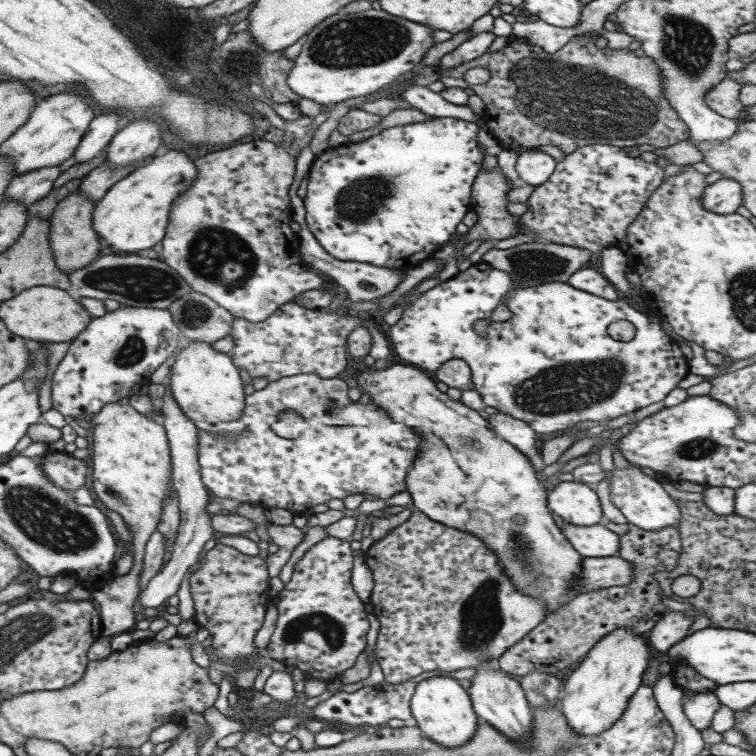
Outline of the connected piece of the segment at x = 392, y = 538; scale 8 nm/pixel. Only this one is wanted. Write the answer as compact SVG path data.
M414 509L413 513L408 517L406 522L398 524L391 534L380 541L372 544L368 550L363 552L366 565L372 570L372 579L375 579L375 588L372 588L371 597L368 601L372 605L376 618L380 621L380 630L376 641L375 660L380 665L382 673L384 673L385 683L402 684L409 682L411 678L416 678L424 672L432 672L432 670L440 670L440 672L456 672L456 670L464 670L464 668L476 668L480 666L480 660L488 660L488 658L499 659L510 646L518 644L522 638L534 630L546 614L546 606L544 600L540 598L532 598L532 596L524 596L522 592L516 590L514 582L504 574L502 566L498 564L498 556L488 550L480 539L471 536L469 533L449 528L446 524L436 522L428 518L426 514L418 509Z

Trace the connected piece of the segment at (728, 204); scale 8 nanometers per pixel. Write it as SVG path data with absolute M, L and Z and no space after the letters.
M722 178L706 185L701 196L701 203L706 210L714 214L729 215L736 213L742 204L742 186L732 178Z

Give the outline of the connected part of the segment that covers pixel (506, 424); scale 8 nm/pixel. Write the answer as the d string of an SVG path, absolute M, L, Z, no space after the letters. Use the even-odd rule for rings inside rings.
M498 413L490 416L488 424L495 430L496 436L526 454L534 469L545 466L540 449L536 448L537 433L526 422Z

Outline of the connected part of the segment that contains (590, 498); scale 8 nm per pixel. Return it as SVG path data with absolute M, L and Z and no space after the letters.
M560 481L547 494L547 507L564 522L574 526L592 526L601 523L600 491L579 481Z

